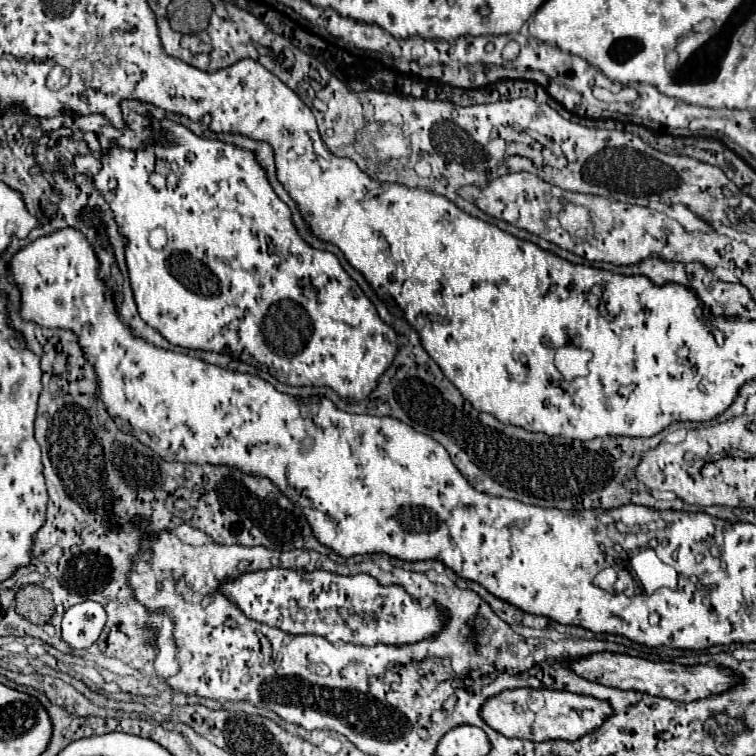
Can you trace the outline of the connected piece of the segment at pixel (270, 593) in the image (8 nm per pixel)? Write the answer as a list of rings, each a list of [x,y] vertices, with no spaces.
[[[267,569],[257,573],[245,573],[239,579],[233,579],[221,587],[221,591],[235,603],[239,609],[255,621],[267,623],[291,635],[321,635],[327,641],[345,641],[353,645],[411,645],[421,639],[437,637],[449,621],[449,613],[445,613],[439,605],[423,607],[417,599],[413,599],[401,585],[381,585],[371,575],[335,575],[329,571],[299,571],[299,569]]]

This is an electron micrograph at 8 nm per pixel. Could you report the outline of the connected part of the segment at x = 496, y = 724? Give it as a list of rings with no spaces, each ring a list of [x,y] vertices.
[[[555,689],[503,691],[481,707],[481,717],[487,721],[487,725],[497,729],[505,737],[519,737],[529,741],[577,741],[597,731],[597,727],[601,727],[601,723],[605,723],[609,715],[613,715],[613,707],[601,699]]]

